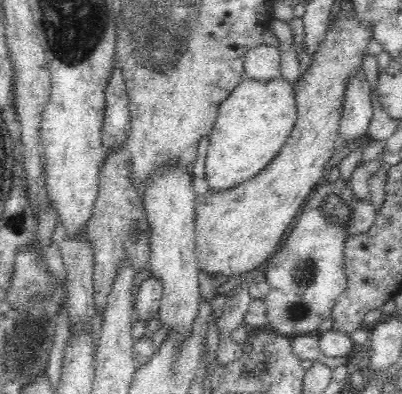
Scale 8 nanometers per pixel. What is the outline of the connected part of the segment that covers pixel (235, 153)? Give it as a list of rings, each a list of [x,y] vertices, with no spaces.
[[[283,76],[270,80],[244,77],[219,105],[214,126],[209,132],[205,159],[208,189],[223,191],[255,177],[281,151],[295,125],[297,104],[293,85]]]

